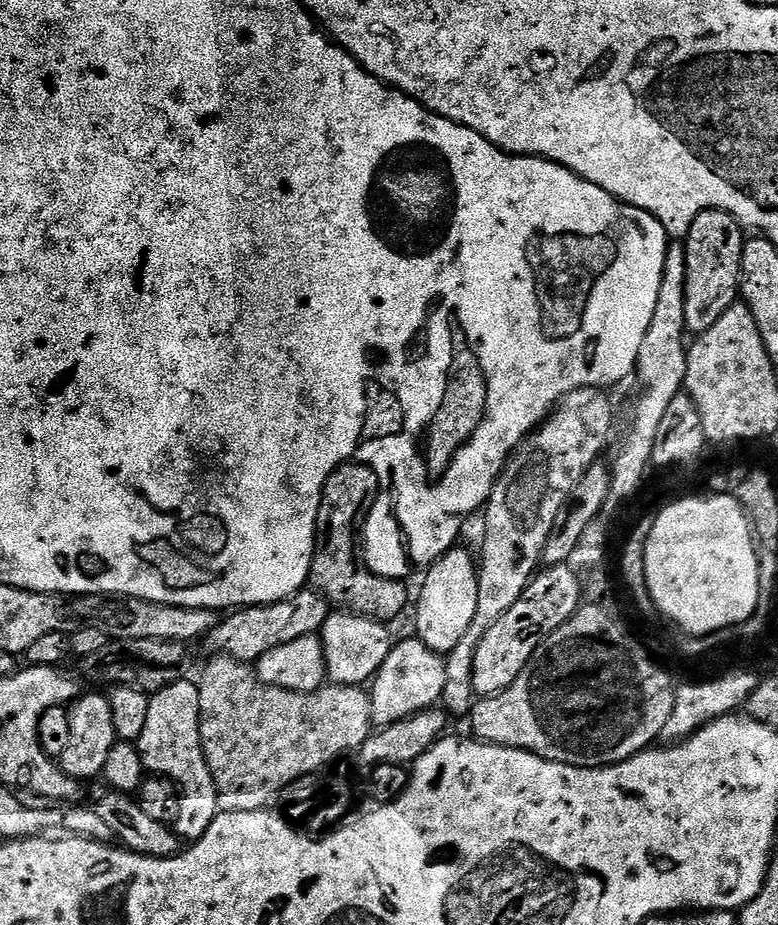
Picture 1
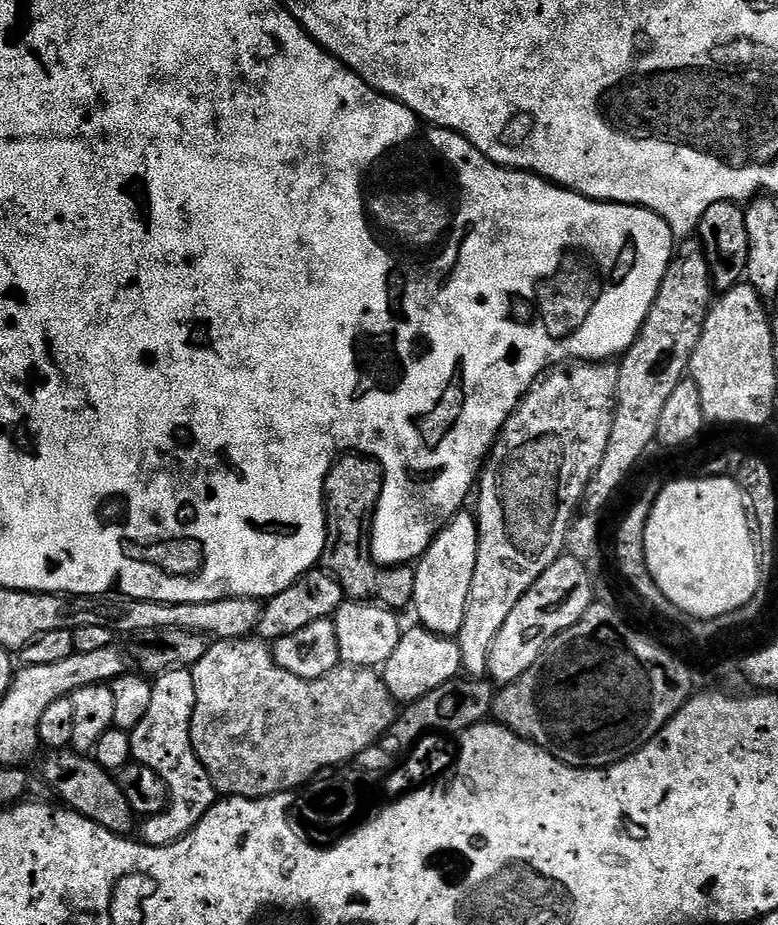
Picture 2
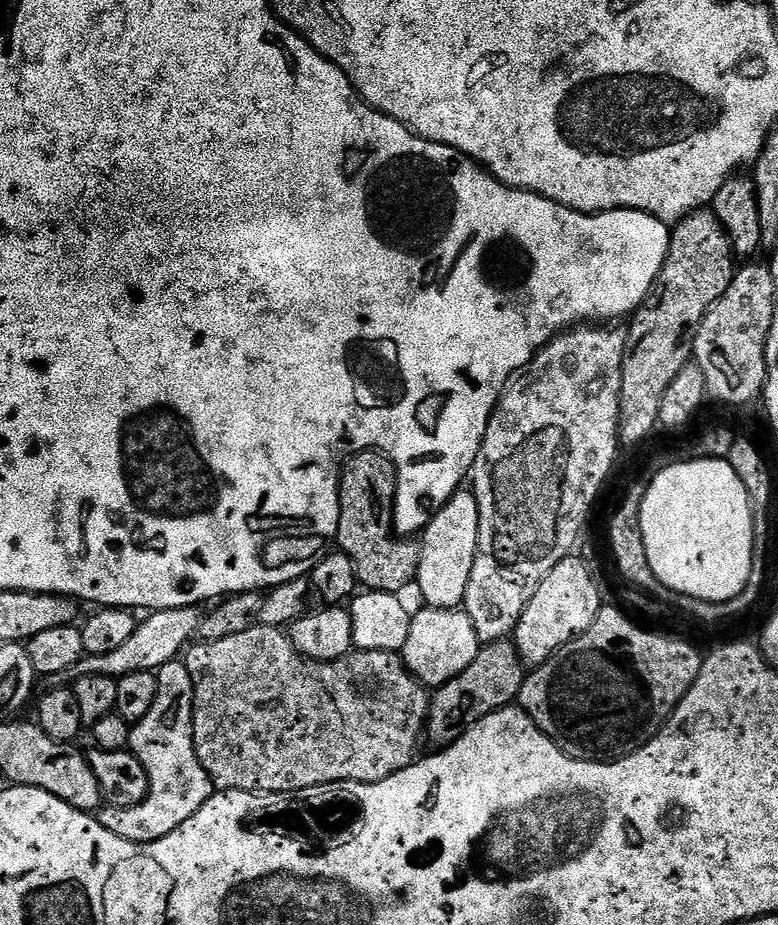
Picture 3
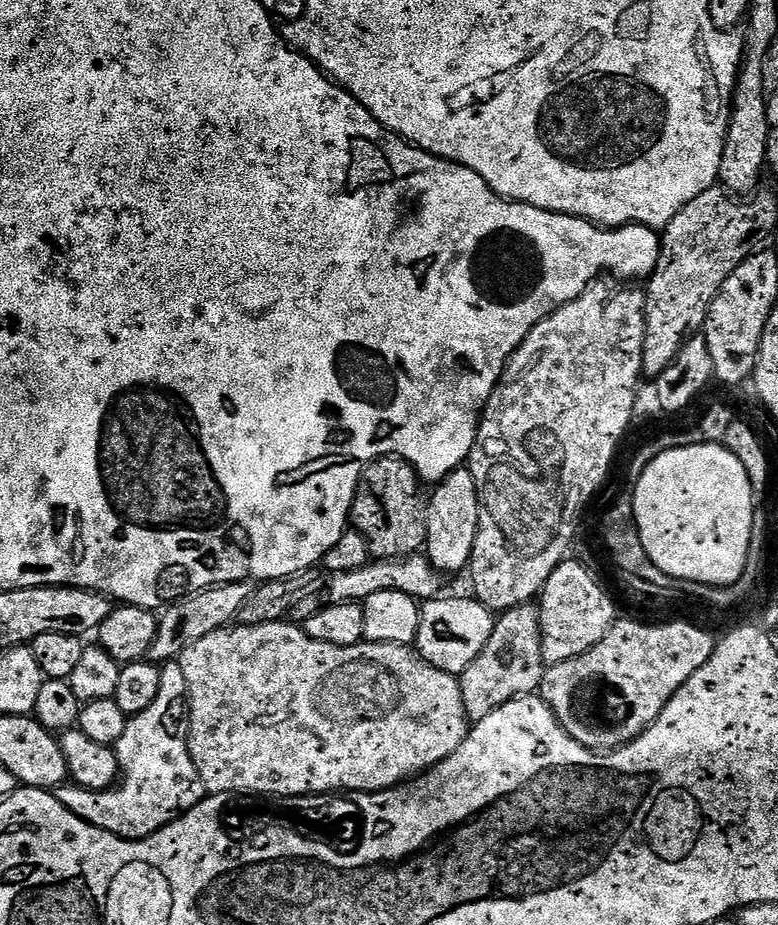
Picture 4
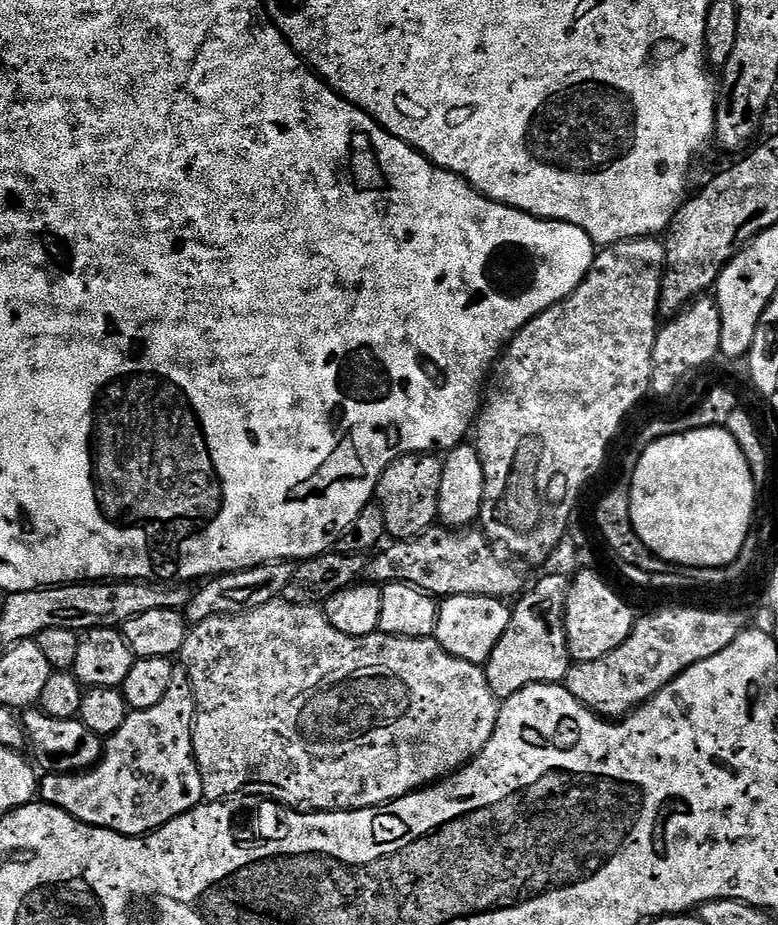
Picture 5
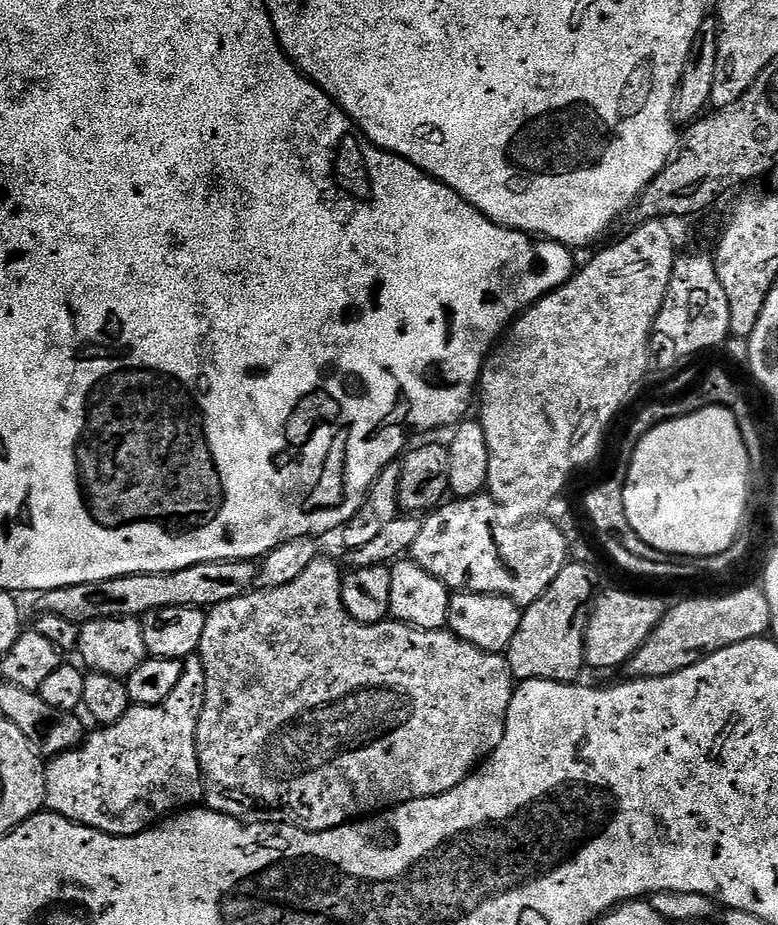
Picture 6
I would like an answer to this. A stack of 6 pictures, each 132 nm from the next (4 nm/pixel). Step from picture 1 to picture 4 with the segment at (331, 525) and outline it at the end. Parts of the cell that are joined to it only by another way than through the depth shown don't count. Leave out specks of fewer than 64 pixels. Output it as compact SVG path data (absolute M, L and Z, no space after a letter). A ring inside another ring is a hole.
M381 456L363 465L352 503L350 524L366 538L369 553L381 560L417 555L428 543L428 501L425 485L412 465L399 456Z

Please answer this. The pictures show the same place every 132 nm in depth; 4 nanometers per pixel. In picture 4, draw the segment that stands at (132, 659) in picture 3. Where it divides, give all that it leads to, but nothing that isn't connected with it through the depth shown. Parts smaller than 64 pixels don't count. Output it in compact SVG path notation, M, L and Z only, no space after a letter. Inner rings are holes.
M239 580L233 584L219 584L217 588L205 588L204 591L189 595L187 598L171 605L159 617L158 634L150 646L147 659L152 662L172 662L186 650L186 646L194 646L206 634L214 634L214 630L229 627L239 617L242 605L254 594L257 585L247 580Z

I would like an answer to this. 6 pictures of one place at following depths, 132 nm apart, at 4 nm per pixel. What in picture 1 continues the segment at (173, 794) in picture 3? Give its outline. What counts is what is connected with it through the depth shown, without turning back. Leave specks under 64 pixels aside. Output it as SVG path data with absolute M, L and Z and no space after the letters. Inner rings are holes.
M185 678L166 686L149 699L146 726L142 726L138 741L138 759L144 763L149 773L170 780L182 793L185 805L193 804L196 807L192 816L201 820L201 824L181 823L178 828L179 835L185 841L195 842L206 834L208 825L204 822L215 818L218 805L216 783L210 774L210 766L206 762L200 741L200 690L190 681L191 679Z

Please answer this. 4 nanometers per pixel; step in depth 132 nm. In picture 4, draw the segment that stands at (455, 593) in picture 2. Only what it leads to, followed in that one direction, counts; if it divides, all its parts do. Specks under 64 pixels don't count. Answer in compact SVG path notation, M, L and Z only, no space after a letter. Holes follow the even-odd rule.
M461 466L451 472L445 480L431 489L428 501L428 560L441 574L460 572L469 567L476 531L480 521L480 503L474 486L474 478L467 467Z

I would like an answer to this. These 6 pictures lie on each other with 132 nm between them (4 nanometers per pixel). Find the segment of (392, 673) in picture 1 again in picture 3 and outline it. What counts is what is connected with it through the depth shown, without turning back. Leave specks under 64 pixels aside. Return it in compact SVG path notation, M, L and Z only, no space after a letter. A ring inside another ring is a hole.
M424 606L421 609L420 613L415 613L412 616L410 634L406 634L406 646L402 653L402 659L404 665L408 667L408 671L420 681L421 685L435 690L441 688L446 682L450 682L450 678L462 674L462 670L466 670L466 666L470 666L470 662L474 662L474 658L479 654L482 647L482 641L478 638L468 613L460 608L430 608Z

